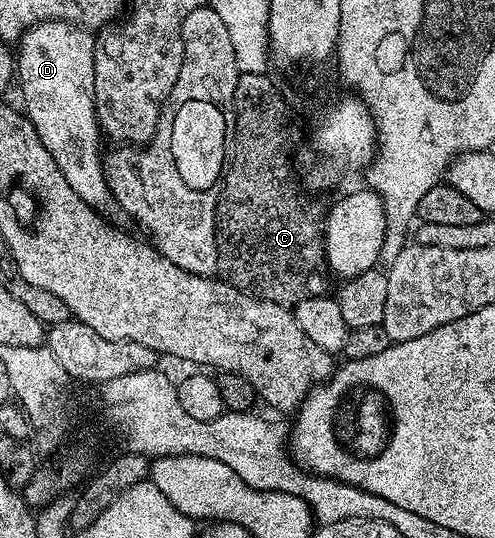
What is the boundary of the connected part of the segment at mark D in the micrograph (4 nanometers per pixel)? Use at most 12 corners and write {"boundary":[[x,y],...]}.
{"boundary":[[41,21],[16,45],[27,119],[84,203],[116,213],[98,157],[95,34]]}

